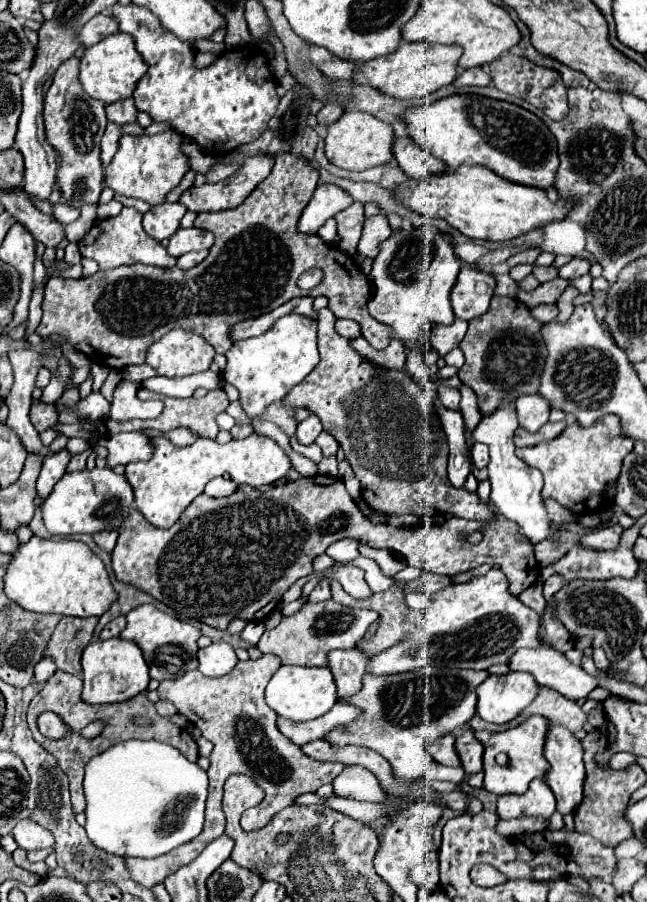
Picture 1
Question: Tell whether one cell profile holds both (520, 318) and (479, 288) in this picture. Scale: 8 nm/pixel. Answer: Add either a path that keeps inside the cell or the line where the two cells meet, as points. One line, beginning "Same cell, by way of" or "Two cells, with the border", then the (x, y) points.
Two cells, with the border (468, 322), (488, 312), (490, 301), (493, 296)

